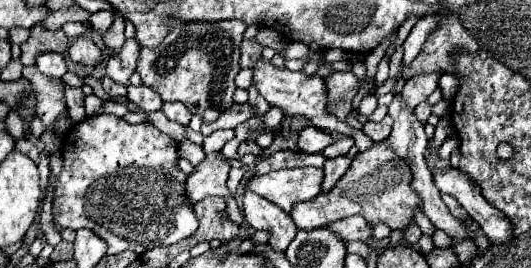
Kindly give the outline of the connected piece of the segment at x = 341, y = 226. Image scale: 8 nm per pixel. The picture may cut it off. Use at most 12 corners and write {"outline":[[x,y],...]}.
{"outline":[[359,215],[329,223],[343,241],[365,241],[373,249],[389,247],[389,238],[375,241]]}

